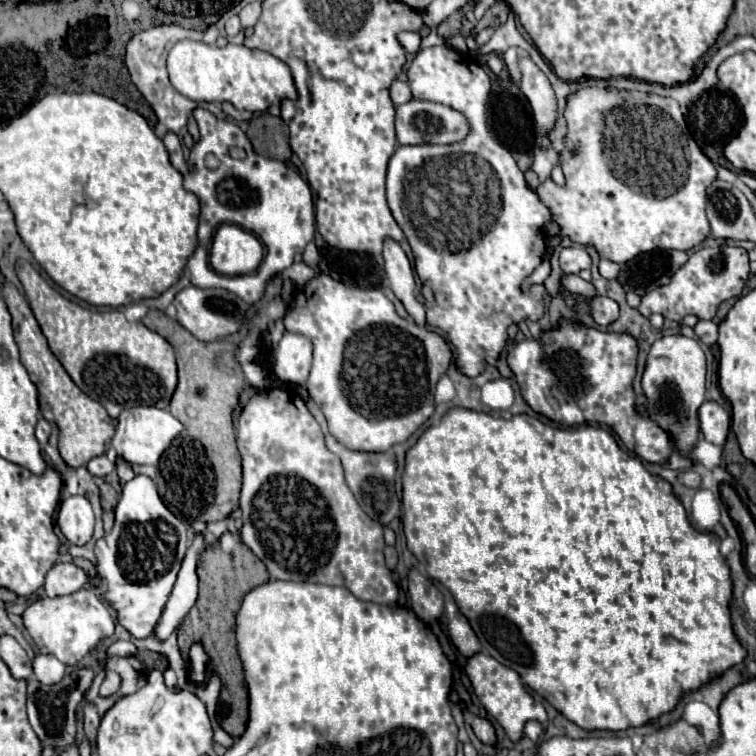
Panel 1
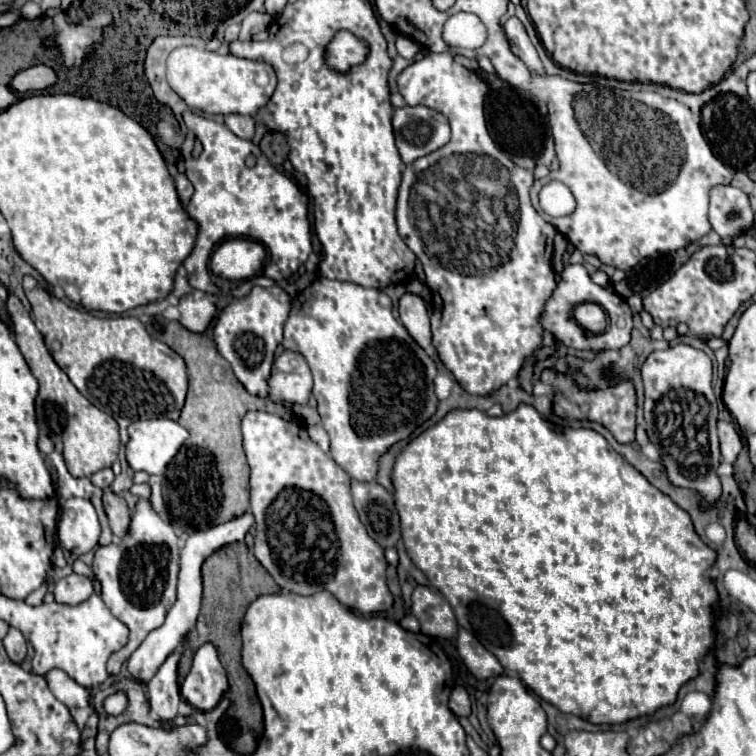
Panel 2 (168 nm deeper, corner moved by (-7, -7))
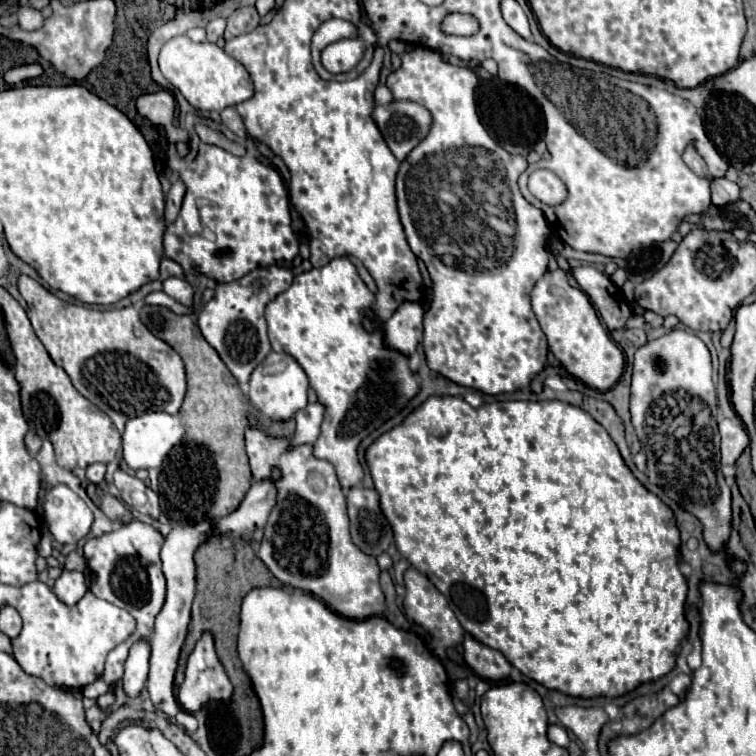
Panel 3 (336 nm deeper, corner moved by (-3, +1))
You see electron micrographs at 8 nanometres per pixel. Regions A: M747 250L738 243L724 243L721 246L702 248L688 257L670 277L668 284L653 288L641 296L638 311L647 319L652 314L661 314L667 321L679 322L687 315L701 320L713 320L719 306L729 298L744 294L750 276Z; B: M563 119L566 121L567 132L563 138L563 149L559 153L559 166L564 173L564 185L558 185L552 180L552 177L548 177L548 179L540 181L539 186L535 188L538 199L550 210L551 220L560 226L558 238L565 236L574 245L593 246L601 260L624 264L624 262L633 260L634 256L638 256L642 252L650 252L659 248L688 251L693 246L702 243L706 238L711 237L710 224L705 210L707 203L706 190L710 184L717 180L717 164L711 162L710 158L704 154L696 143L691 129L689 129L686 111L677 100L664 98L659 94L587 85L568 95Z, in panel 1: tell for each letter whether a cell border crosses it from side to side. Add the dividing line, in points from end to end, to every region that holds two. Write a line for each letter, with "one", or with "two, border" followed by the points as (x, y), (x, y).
A: one
B: one

